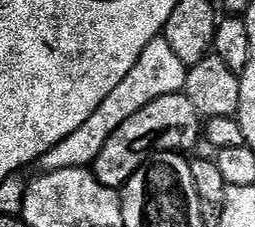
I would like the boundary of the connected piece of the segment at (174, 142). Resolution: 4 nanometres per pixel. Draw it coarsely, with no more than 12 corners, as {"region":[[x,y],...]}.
{"region":[[183,92],[126,118],[90,170],[123,189],[153,152],[187,153],[202,117]]}

